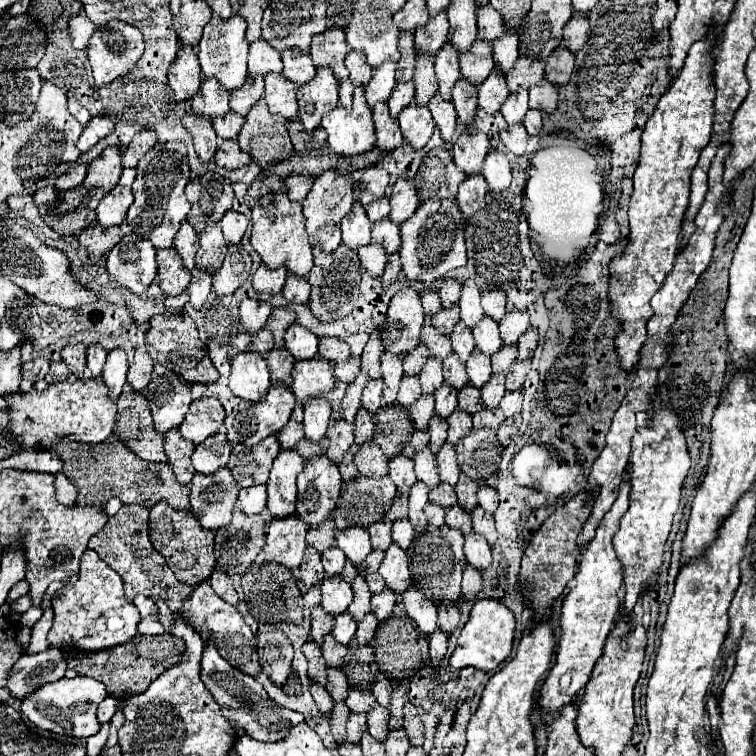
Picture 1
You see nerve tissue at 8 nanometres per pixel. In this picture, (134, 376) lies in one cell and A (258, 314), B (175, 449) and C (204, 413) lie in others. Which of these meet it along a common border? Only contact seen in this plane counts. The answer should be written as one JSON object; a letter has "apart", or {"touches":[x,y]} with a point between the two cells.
{"A":"apart","B":"apart","C":"apart"}

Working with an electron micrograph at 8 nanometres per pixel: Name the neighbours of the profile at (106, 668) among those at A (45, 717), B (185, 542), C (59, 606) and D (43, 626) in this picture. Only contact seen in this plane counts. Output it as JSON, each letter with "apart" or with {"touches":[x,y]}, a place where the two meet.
{"A":{"touches":[96,680]},"B":"apart","C":{"touches":[104,649]},"D":"apart"}

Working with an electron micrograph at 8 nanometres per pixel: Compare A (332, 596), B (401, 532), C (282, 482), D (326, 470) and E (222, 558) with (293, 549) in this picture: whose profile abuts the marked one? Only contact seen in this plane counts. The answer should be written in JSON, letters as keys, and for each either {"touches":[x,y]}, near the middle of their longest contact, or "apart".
{"A":"apart","B":"apart","C":{"touches":[285,516]},"D":{"touches":[302,521]},"E":{"touches":[265,538]}}

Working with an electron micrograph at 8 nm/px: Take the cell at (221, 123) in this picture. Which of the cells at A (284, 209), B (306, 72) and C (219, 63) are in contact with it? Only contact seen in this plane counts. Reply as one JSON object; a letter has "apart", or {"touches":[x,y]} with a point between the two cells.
{"A":"apart","B":"apart","C":"apart"}

